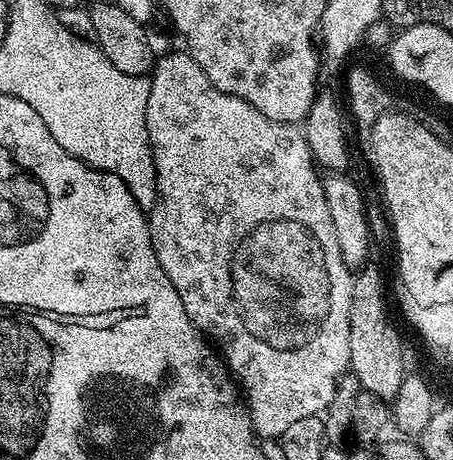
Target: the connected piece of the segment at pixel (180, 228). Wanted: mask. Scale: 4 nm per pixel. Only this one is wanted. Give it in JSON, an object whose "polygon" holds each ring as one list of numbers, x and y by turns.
{"polygon":[[187,52,164,54,161,58,159,55,155,59,150,81,152,87,146,100,146,132,156,169,156,203,147,219,158,264,162,264,162,272,170,276,174,292,182,296,186,316,190,316,201,334,214,343,229,371,238,379,252,421,252,431,261,439,279,439,280,434,294,424,294,420,302,420,302,416,317,416,327,410,338,380,350,370,350,304,354,274,342,260,342,252,338,252,338,236,334,236,334,220,330,220,330,208,326,206,324,183,321,175,316,175,317,163,313,161,304,131,299,125,270,120,262,116,258,108,246,104,246,100,214,88,206,72,198,68,192,55]]}

